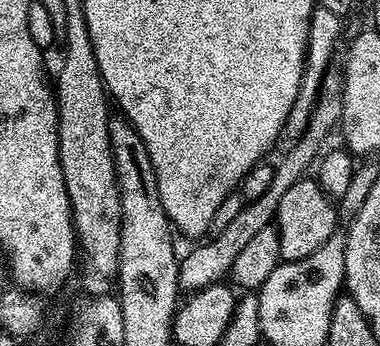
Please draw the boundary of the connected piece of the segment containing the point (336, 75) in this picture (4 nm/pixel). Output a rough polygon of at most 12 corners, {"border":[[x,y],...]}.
{"border":[[328,65],[303,138],[280,161],[270,190],[180,260],[180,287],[223,281],[276,217],[282,194],[305,179],[342,114],[344,70]]}

